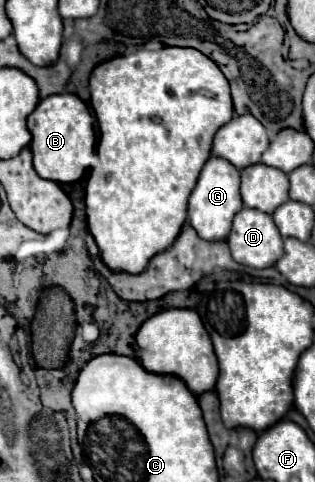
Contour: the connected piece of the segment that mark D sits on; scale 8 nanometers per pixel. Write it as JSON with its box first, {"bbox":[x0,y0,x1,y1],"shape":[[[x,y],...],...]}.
{"bbox":[227,207,283,269],"shape":[[[249,207],[235,215],[227,245],[237,263],[255,269],[275,265],[283,253],[283,237],[277,233],[273,217]]]}

